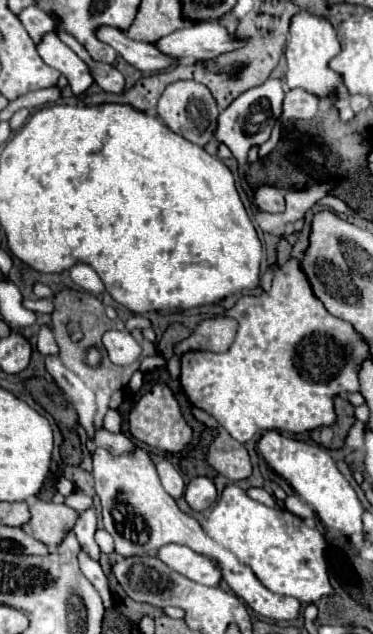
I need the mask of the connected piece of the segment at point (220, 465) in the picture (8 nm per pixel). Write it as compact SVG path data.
M192 408L192 414L204 426L214 428L218 432L208 448L208 464L218 474L222 474L224 478L228 478L232 482L248 478L252 474L252 466L250 466L246 448L240 442L236 442L234 438L230 438L230 434L226 434L226 430L208 412L204 412L200 408Z

